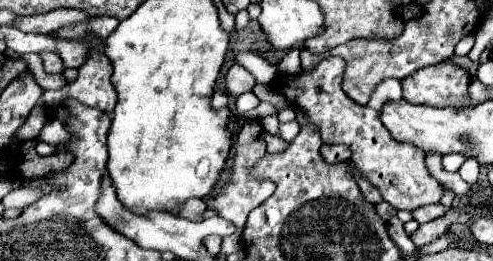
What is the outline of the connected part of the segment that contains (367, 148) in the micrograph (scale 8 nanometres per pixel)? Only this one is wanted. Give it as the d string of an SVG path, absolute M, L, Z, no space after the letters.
M327 57L311 69L301 69L299 73L281 75L277 73L271 81L275 93L283 95L293 107L299 107L307 117L309 125L319 129L323 143L327 145L347 145L351 149L351 159L355 167L375 185L379 187L385 201L389 201L395 209L413 211L415 207L423 207L429 203L439 203L443 197L443 187L435 181L425 165L425 155L421 151L413 151L413 147L397 143L387 127L381 123L379 113L371 107L363 107L353 103L343 89L341 79L345 71L343 57Z

